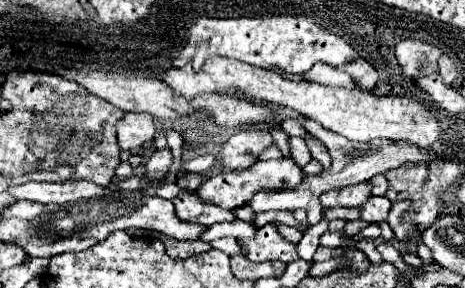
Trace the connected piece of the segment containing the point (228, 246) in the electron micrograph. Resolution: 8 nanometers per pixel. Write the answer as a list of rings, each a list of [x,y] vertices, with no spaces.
[[[232,237],[214,239],[210,245],[212,245],[214,249],[220,249],[220,251],[224,251],[226,255],[244,255],[244,251],[240,249],[240,245],[238,245],[238,243],[236,243],[236,239],[232,239]]]

